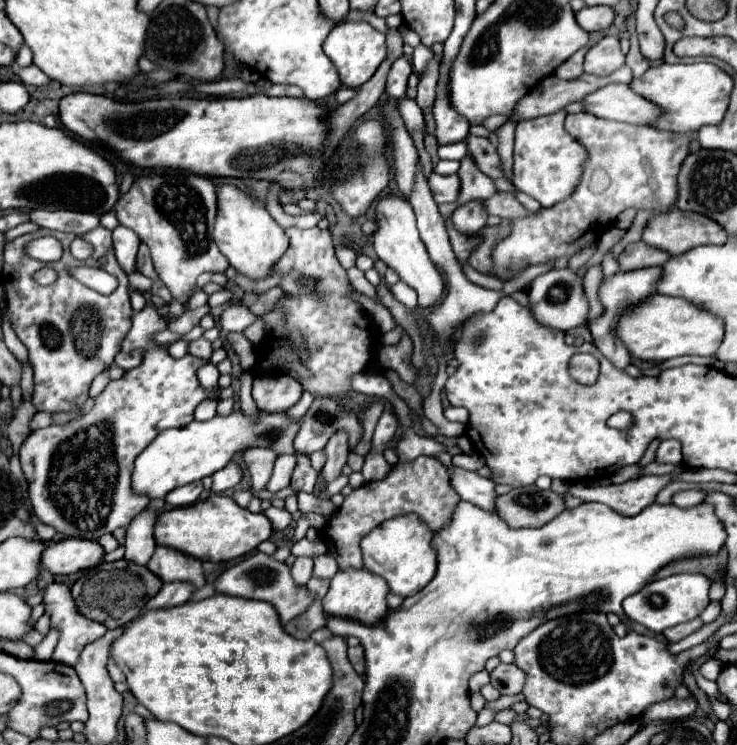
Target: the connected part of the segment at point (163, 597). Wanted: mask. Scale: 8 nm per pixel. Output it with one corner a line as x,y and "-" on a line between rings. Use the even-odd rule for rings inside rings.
170,582
170,584
164,584
162,590
150,598
150,602
146,604
146,608
142,612
150,612
150,610
166,610
166,608
174,608
174,606
180,606
184,602
188,602
190,594
192,594
194,586
190,584
184,584
184,582

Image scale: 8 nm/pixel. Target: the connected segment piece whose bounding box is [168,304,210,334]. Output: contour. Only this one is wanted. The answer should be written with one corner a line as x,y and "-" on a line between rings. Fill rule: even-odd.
204,304
204,306
196,308
196,310
188,310
188,312
184,312
176,322
168,324
168,328
174,330
174,332
178,332
178,334
188,334
194,326
200,324
200,318
202,318
204,314
208,314
208,312
210,312
210,306
208,306
208,304

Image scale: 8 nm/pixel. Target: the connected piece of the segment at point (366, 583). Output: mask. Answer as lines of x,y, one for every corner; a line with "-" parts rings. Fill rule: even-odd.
346,568
346,570
338,570
336,576
330,582
330,590
322,600
324,612
326,614
334,614
334,616
348,616
352,620
360,620
364,624
378,624
386,612
388,612
388,604
386,604
386,596
388,596
388,584
384,578
380,578
378,574
366,570
366,568

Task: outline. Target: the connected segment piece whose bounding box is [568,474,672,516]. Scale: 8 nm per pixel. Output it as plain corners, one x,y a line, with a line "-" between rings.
672,474
640,476
624,484
602,484
602,486
570,484
568,492
584,502
602,502
622,516
634,516
654,502
656,494
670,482
670,478

